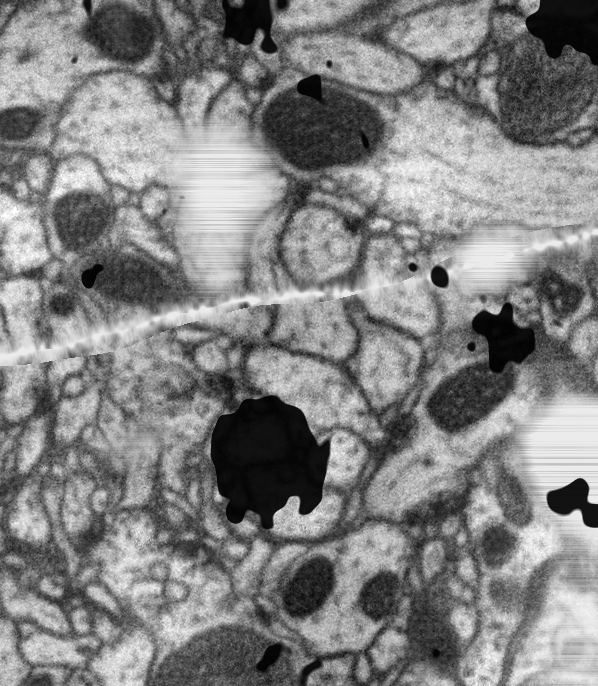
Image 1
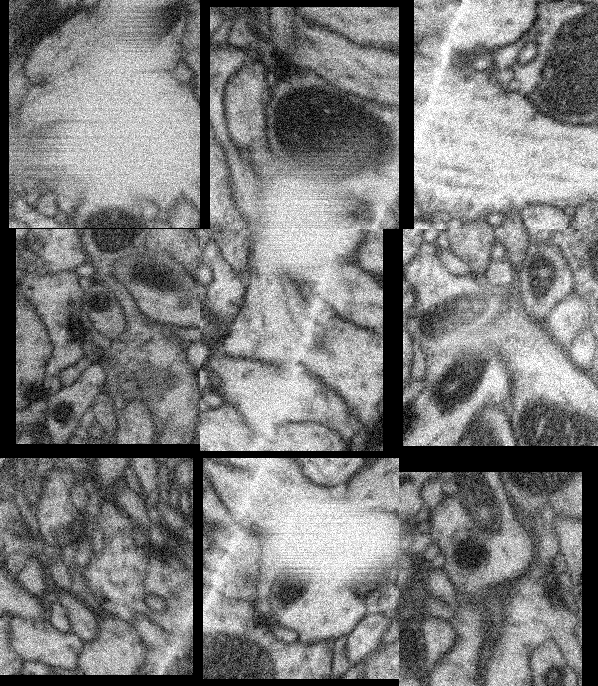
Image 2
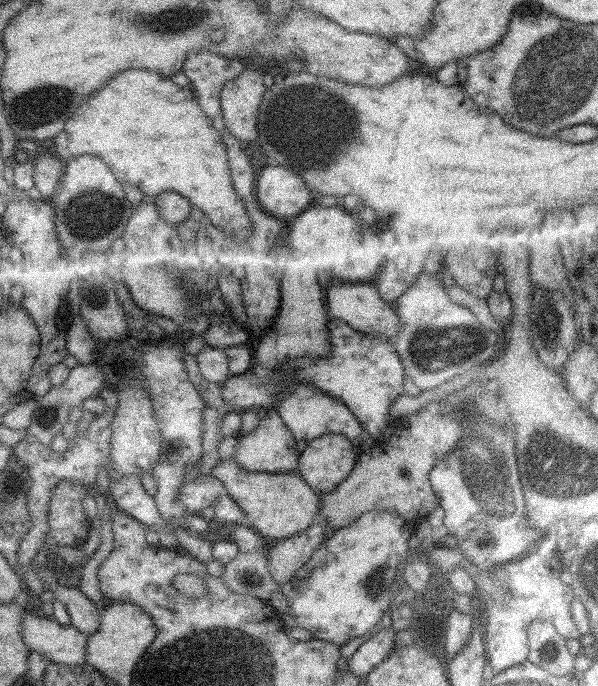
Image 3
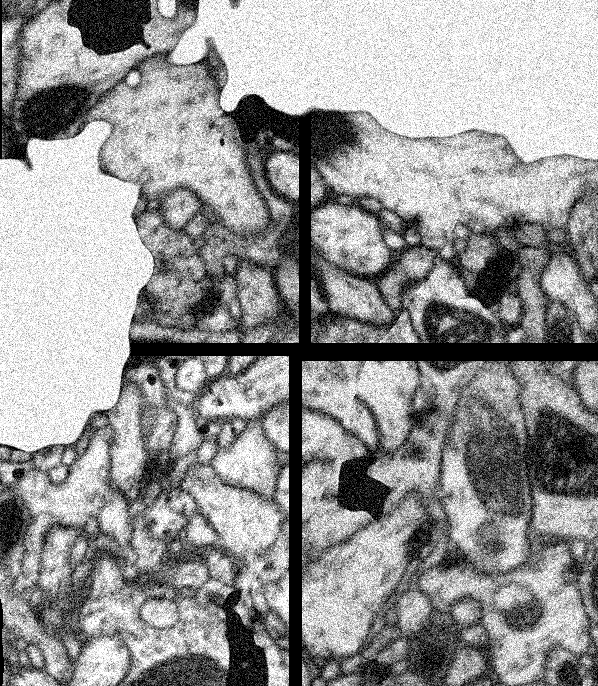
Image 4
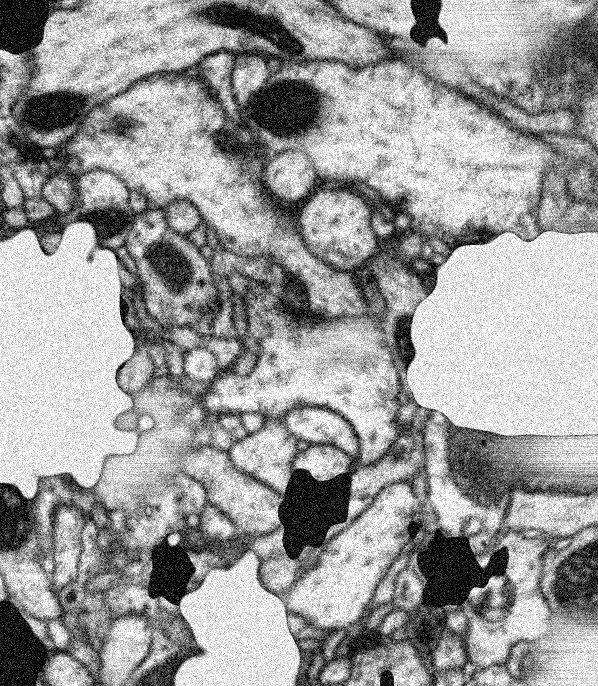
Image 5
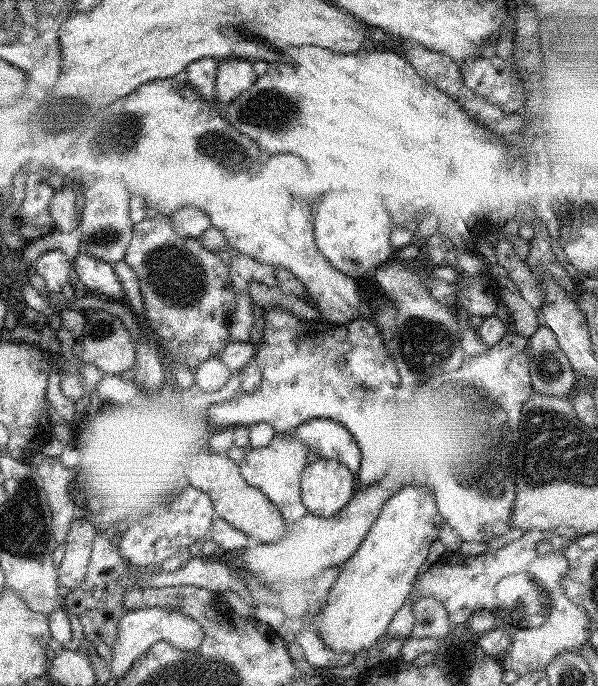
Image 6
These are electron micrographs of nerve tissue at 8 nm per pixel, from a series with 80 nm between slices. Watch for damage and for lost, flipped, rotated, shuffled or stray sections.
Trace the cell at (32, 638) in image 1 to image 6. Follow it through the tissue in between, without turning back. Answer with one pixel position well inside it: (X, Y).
(71, 669)

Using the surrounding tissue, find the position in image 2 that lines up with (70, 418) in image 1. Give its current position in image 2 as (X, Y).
(65, 407)

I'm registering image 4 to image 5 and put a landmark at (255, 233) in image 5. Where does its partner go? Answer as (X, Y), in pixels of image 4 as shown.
(258, 221)

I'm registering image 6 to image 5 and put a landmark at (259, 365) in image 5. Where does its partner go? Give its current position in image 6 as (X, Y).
(266, 371)

